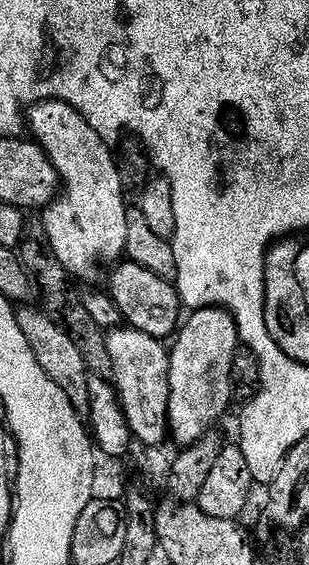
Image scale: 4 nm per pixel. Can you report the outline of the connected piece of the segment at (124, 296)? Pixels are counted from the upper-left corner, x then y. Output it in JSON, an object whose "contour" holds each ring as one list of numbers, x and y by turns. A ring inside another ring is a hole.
{"contour":[[130,261,120,262,112,271,115,272,105,287,123,315,123,323,130,330,140,331,154,339,170,340,179,331,185,315,185,308,179,300,179,291,174,282,157,277,157,273,149,273,149,269]]}

